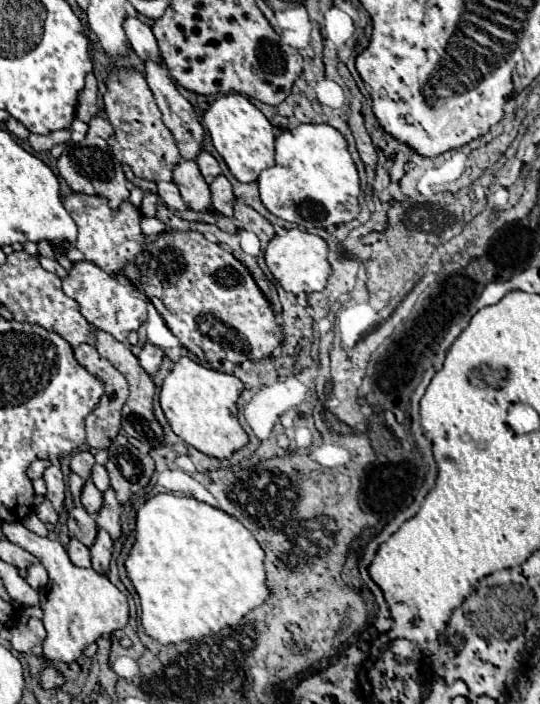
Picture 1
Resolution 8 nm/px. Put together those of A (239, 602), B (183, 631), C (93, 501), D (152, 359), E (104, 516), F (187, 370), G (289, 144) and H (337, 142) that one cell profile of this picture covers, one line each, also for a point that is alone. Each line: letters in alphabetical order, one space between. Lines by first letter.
A B
C
D
E
F
G H

